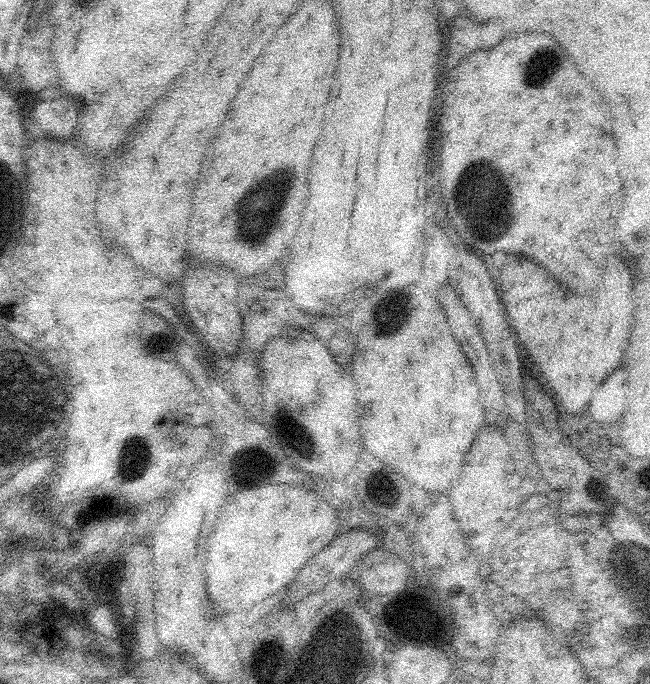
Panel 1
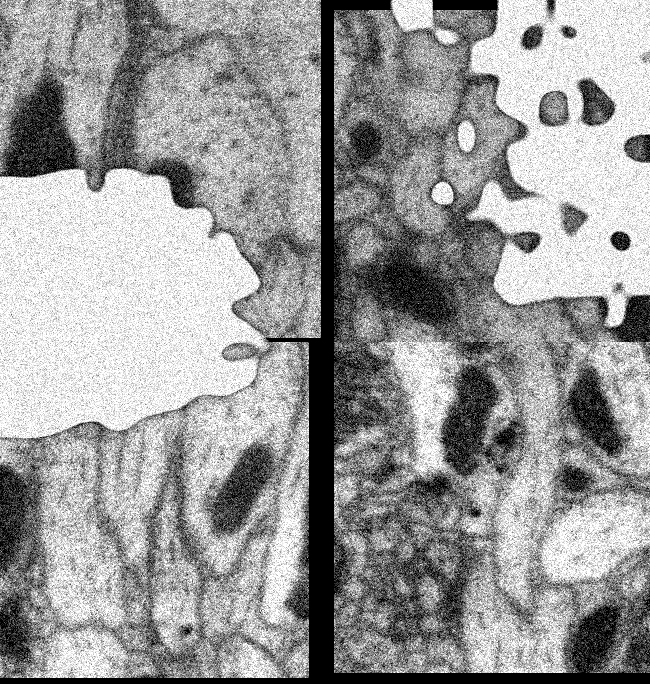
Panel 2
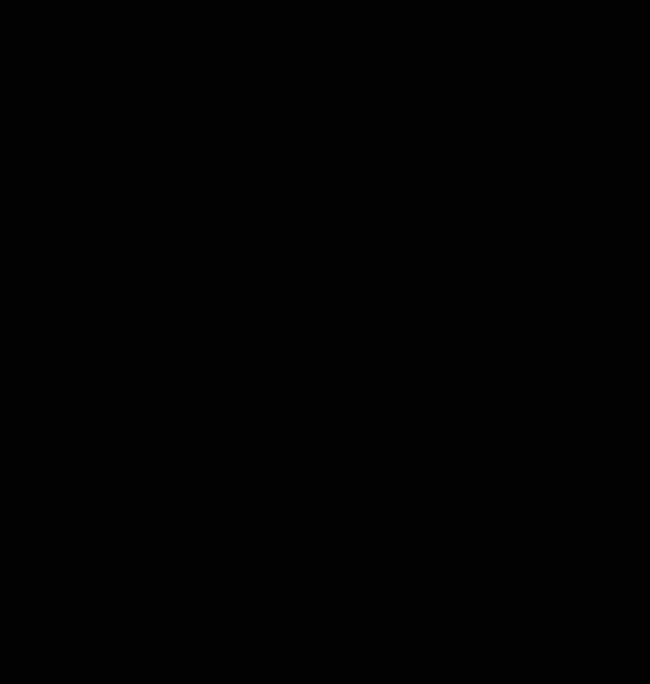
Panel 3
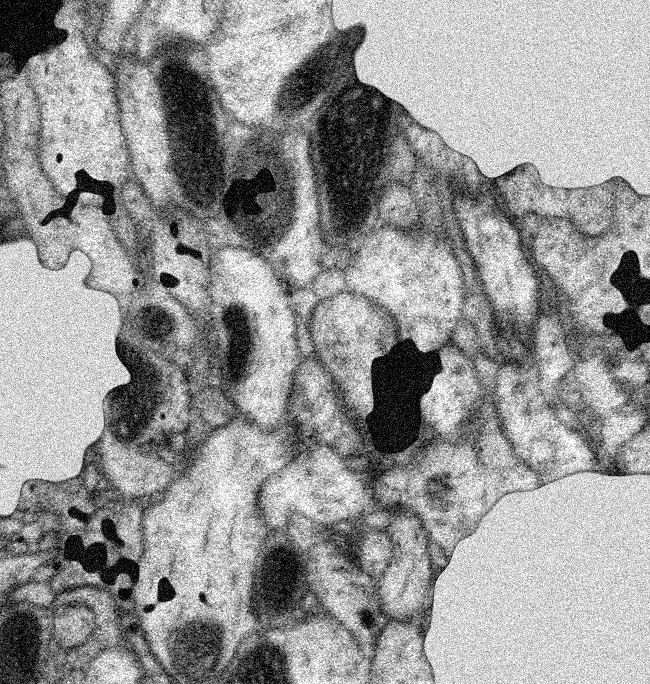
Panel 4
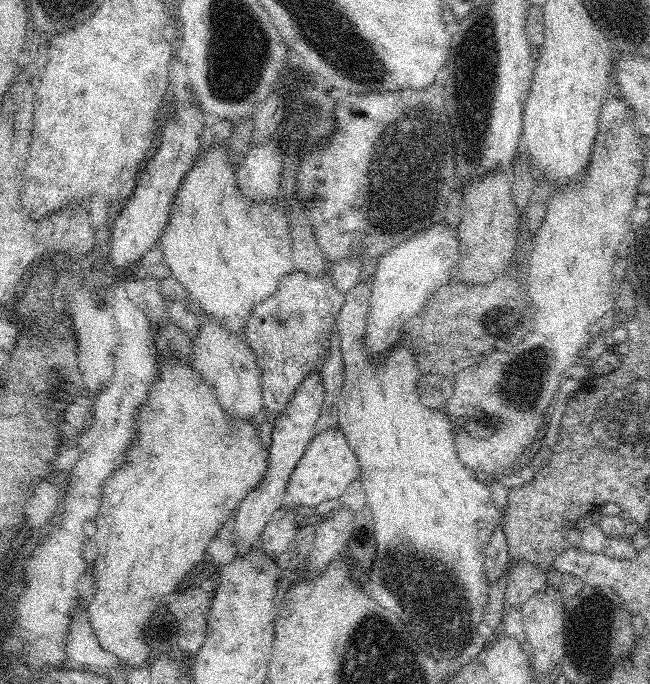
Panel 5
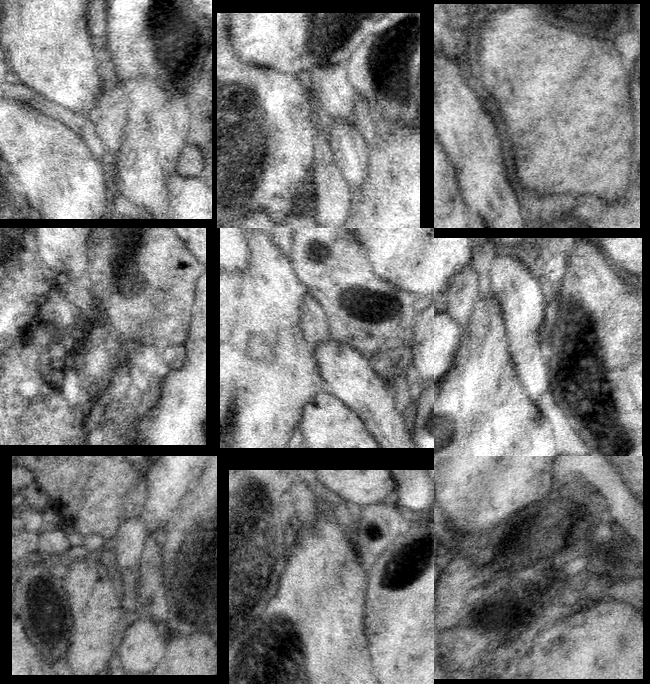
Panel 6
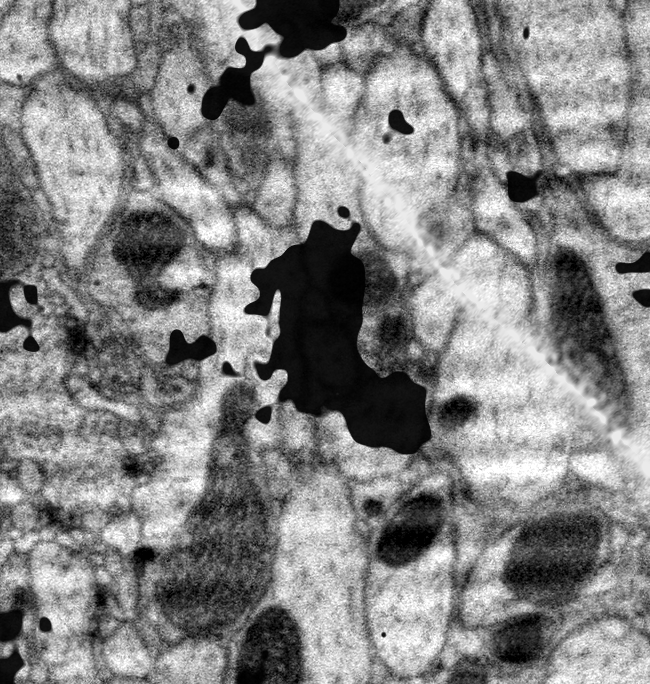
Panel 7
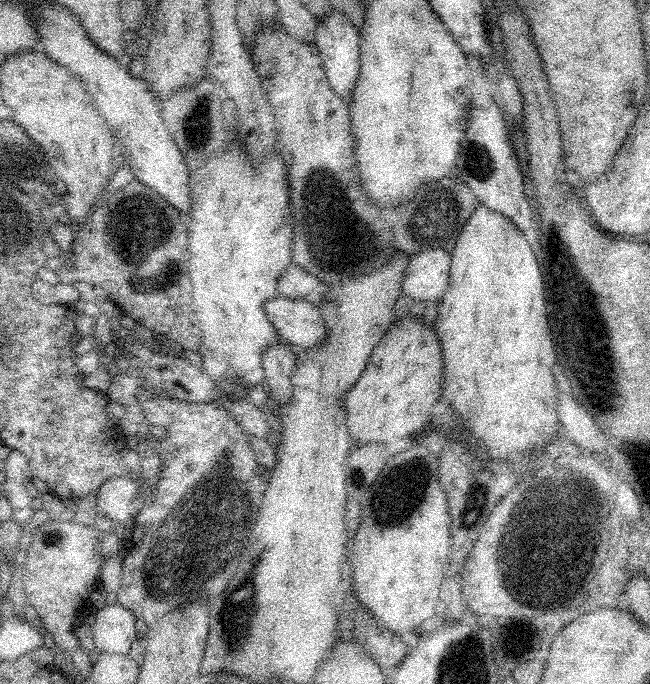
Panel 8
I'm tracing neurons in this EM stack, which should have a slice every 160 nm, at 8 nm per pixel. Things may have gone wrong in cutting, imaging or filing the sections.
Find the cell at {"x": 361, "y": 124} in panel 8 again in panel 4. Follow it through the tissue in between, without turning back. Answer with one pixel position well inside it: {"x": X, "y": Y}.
{"x": 417, "y": 280}

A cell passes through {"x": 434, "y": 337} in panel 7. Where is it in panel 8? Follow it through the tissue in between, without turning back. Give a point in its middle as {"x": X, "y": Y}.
{"x": 428, "y": 275}

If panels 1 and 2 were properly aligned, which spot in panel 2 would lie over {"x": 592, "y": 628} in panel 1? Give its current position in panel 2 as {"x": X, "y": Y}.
{"x": 587, "y": 306}

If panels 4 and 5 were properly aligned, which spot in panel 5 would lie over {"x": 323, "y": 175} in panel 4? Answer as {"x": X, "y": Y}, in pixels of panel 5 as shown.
{"x": 331, "y": 171}

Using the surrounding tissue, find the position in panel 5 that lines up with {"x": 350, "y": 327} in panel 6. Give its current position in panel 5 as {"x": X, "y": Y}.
{"x": 307, "y": 332}

